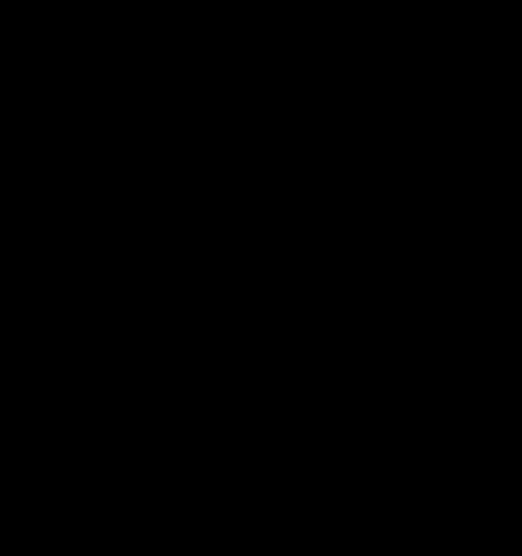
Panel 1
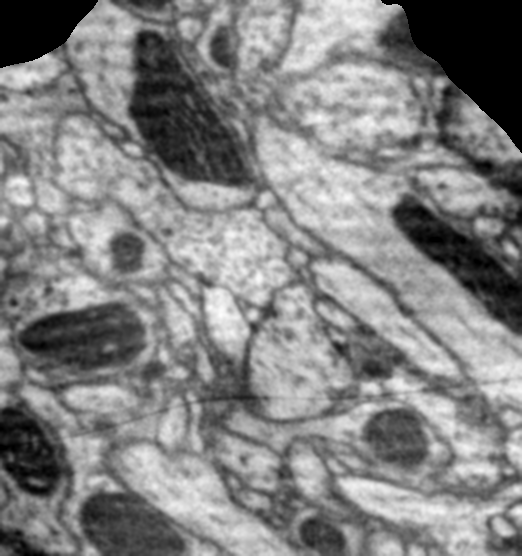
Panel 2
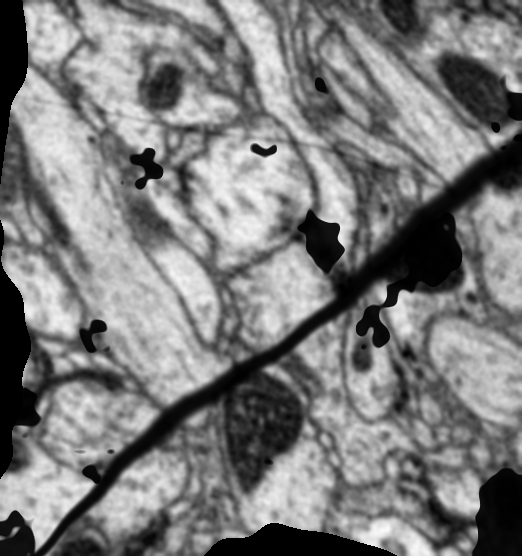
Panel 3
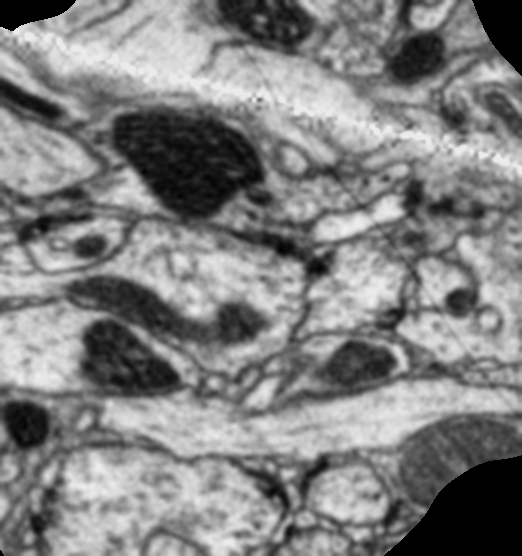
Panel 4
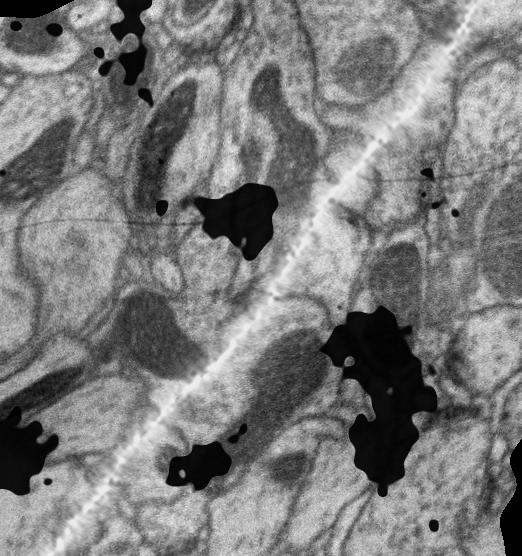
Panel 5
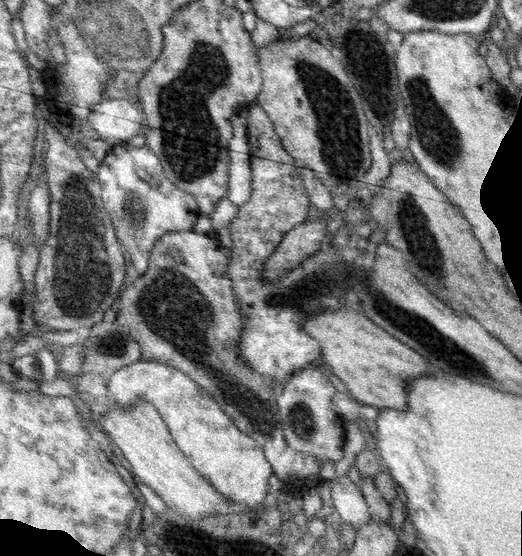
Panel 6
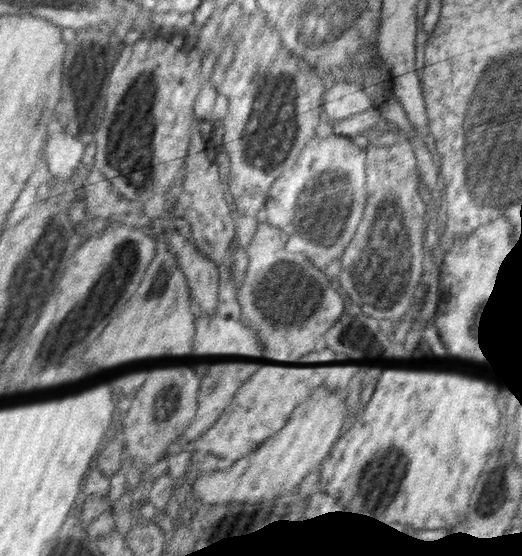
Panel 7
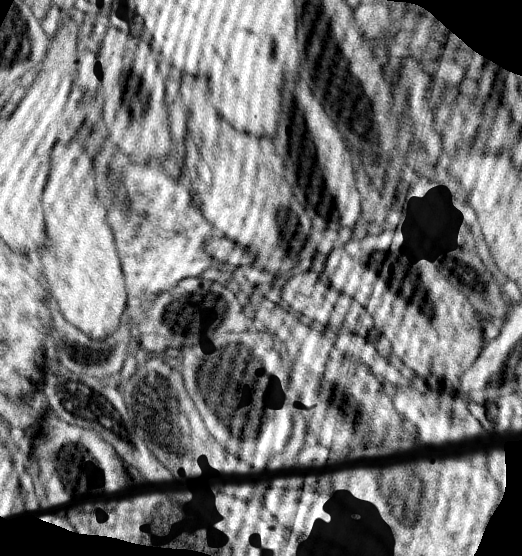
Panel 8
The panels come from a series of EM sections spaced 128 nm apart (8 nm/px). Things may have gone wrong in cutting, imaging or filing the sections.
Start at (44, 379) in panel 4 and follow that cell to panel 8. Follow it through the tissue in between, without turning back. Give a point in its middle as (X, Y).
(85, 283)

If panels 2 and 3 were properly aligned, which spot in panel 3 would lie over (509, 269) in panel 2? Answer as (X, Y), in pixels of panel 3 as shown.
(17, 195)

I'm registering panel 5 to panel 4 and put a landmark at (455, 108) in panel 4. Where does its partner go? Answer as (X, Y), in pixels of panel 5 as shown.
(193, 33)

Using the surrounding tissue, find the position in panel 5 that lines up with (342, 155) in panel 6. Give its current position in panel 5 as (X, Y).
(150, 198)

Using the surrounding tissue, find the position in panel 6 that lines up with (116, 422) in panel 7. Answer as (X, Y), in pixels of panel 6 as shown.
(359, 448)

